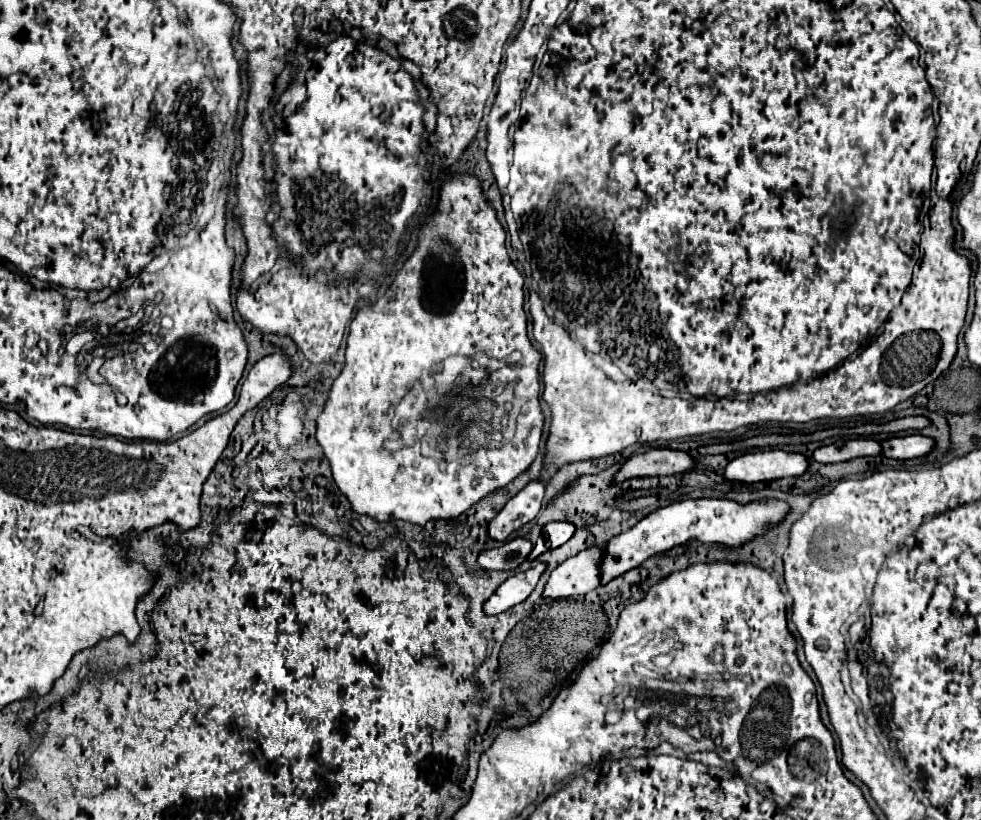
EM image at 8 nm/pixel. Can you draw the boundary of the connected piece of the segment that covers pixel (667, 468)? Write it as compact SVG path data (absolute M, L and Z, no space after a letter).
M648 450L646 454L630 456L614 476L614 484L620 484L630 478L644 476L672 476L682 474L694 468L694 462L688 454L678 450Z

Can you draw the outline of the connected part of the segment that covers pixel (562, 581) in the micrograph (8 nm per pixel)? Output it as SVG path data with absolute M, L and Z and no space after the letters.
M592 546L576 554L574 558L568 558L566 562L558 564L546 586L542 596L544 598L570 598L592 592L596 586L600 586L600 562L602 562L602 548Z

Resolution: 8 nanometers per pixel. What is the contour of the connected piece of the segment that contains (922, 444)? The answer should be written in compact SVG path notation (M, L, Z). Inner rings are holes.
M910 434L900 438L888 438L880 444L882 444L882 456L894 460L908 460L908 458L920 458L928 454L934 446L934 440L920 434Z

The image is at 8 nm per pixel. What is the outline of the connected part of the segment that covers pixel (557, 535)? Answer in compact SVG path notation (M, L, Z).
M550 522L542 528L542 536L538 538L534 550L538 550L538 554L550 550L550 548L558 548L564 542L568 542L574 534L574 524L570 522Z

